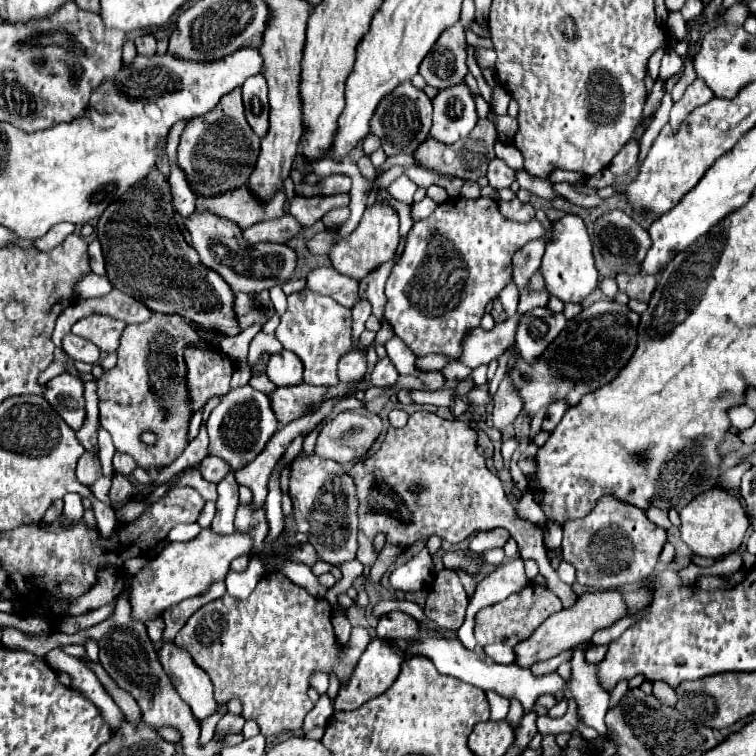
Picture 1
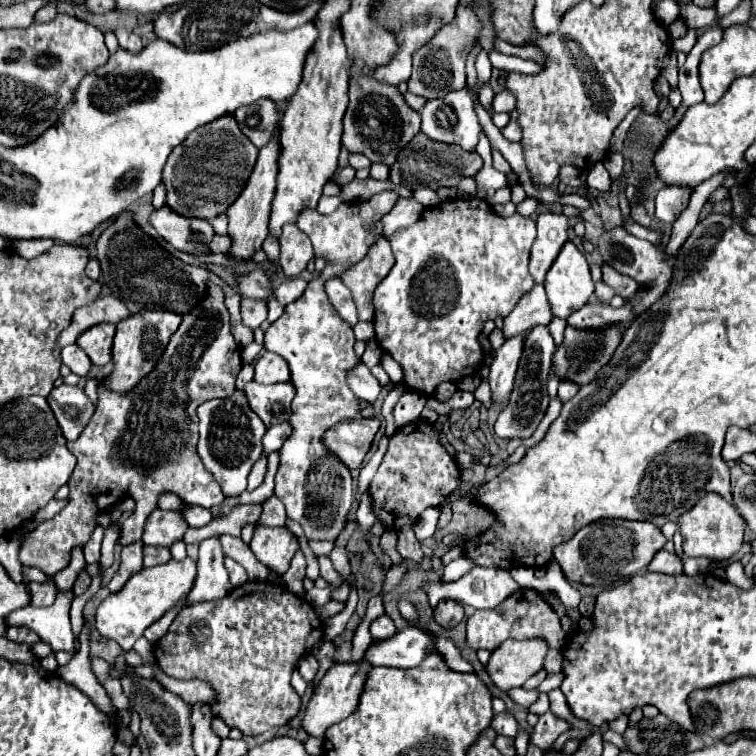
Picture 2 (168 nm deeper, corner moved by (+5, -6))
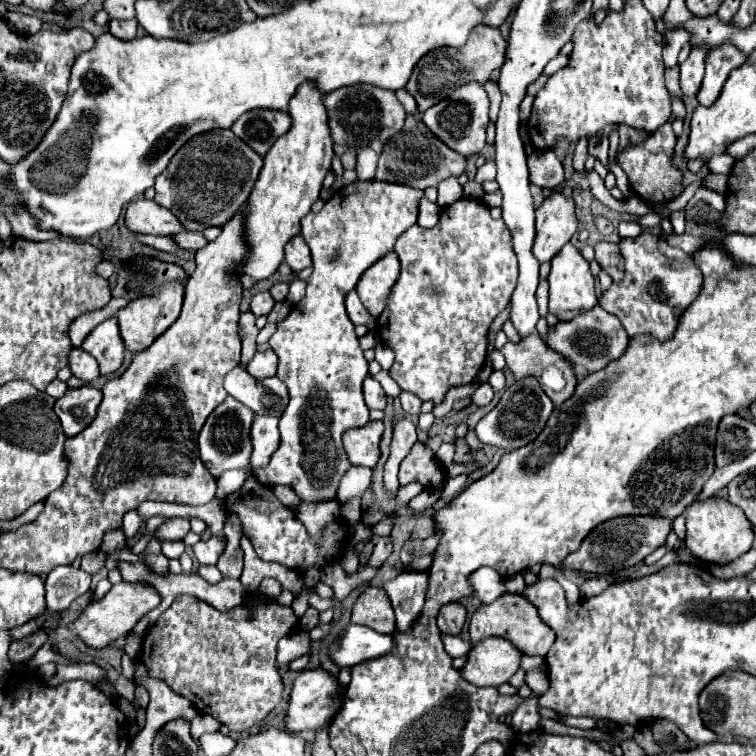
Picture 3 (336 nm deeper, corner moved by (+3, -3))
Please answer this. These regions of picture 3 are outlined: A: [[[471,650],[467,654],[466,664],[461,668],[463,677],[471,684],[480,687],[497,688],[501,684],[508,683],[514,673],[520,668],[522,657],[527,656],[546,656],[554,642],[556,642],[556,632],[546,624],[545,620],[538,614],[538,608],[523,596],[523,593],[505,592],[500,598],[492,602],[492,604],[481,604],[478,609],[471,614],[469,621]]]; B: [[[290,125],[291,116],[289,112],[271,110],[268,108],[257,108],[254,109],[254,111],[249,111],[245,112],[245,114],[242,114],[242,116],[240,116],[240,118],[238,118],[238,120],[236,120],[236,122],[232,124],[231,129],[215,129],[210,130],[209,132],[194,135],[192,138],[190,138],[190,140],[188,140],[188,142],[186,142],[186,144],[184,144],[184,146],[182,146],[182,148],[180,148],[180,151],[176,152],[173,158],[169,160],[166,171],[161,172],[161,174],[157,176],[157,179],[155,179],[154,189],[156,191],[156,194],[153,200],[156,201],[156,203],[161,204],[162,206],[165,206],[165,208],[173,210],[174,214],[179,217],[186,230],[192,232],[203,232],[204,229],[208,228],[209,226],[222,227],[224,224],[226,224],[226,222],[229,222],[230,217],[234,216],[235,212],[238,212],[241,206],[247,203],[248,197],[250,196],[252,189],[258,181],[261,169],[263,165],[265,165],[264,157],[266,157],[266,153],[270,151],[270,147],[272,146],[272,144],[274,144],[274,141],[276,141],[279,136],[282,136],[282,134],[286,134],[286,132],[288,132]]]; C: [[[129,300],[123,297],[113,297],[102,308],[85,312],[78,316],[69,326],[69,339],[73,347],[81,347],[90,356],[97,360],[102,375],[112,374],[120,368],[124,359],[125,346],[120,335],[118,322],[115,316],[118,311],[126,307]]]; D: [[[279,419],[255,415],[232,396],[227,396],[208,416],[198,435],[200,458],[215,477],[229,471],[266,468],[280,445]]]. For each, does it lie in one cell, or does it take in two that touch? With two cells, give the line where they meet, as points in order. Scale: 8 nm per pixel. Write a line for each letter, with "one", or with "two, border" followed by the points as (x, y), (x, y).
A: two, border (472, 644), (491, 636), (499, 636), (514, 643), (524, 654)
B: two, border (231, 128), (238, 137), (263, 158)
C: two, border (114, 317), (102, 321), (83, 340), (81, 346)
D: two, border (255, 415), (250, 428), (252, 449), (249, 461), (251, 469)

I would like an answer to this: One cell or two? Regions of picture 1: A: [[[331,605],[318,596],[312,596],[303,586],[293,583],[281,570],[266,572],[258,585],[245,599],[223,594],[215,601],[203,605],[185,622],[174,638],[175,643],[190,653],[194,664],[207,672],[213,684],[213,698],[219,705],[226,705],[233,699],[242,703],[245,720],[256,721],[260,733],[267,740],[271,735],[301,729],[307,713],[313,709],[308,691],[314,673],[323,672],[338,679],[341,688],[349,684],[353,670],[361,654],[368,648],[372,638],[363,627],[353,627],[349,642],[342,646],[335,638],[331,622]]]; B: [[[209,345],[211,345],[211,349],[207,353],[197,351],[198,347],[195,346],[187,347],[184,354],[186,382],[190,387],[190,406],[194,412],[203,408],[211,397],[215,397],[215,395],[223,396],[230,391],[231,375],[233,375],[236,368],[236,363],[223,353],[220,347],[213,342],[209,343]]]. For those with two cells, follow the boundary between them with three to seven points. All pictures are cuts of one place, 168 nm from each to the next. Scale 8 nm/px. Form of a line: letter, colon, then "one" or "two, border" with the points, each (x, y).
A: one
B: one

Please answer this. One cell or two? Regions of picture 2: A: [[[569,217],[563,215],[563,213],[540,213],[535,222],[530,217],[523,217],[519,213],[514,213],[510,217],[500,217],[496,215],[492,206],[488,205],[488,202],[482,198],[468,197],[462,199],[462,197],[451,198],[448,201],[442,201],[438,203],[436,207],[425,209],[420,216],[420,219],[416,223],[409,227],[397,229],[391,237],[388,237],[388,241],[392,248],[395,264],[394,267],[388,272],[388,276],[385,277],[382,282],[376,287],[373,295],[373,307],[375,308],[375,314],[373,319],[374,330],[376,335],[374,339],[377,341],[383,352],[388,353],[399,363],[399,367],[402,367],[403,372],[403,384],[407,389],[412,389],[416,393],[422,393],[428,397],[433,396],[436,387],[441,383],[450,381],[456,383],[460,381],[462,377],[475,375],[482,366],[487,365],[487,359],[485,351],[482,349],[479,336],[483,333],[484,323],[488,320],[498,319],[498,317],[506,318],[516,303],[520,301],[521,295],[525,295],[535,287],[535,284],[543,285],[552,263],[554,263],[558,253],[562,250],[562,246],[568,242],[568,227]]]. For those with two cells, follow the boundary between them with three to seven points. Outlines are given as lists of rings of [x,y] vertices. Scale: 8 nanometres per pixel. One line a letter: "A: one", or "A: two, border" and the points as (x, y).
A: two, border (535, 221), (536, 234), (528, 256), (528, 269), (535, 283)

